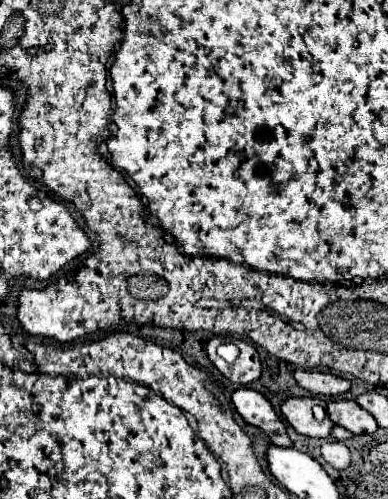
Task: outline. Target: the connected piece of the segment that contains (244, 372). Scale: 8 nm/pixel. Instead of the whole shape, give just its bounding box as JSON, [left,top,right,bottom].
[208,336,262,384]

